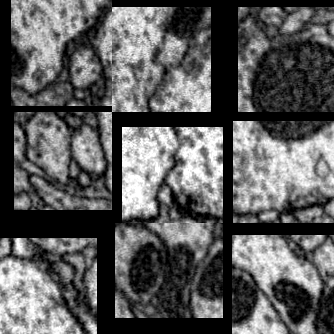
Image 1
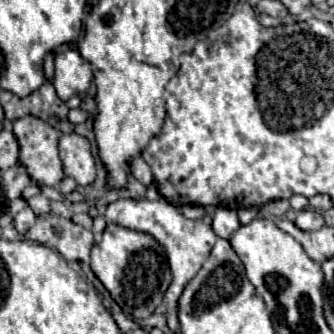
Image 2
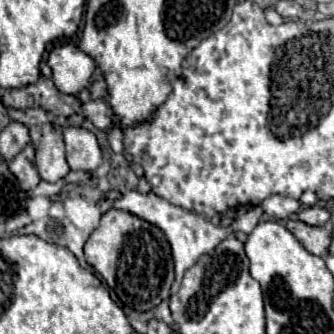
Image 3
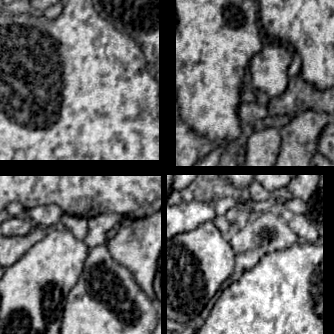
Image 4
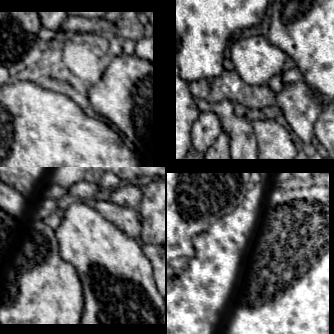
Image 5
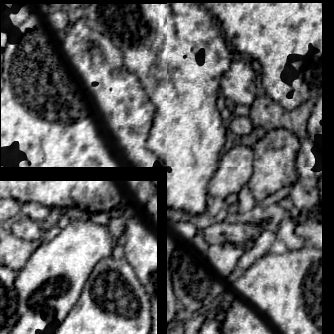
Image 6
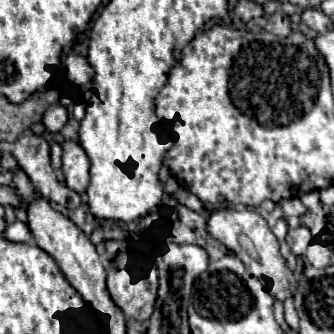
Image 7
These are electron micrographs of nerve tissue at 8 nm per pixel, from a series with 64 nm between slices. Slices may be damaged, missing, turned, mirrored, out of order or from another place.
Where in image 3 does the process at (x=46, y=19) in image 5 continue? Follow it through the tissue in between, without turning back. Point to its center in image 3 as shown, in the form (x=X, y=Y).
(x=47, y=139)

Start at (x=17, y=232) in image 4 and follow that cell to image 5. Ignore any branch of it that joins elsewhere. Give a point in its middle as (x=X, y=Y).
(x=126, y=197)

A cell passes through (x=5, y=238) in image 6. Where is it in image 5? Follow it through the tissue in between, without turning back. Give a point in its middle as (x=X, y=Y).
(x=126, y=219)

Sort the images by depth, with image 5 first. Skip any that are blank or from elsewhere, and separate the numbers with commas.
5, 3, 4, 2, 6, 1, 7

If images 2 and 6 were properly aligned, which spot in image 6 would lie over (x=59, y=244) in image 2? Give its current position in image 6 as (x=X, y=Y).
(x=247, y=255)

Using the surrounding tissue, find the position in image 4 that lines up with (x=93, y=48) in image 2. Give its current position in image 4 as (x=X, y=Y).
(x=248, y=46)

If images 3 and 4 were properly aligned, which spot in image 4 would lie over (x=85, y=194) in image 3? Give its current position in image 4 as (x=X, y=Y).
(x=237, y=201)

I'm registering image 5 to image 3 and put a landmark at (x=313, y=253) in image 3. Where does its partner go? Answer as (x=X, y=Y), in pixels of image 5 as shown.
(x=128, y=238)

